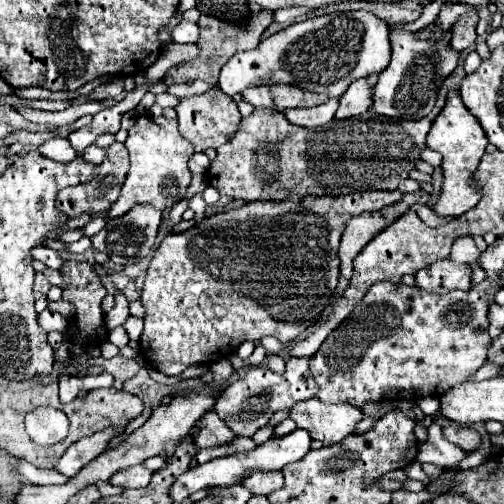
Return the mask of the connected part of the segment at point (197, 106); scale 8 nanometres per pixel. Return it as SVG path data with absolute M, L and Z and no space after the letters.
M211 90L201 96L183 98L175 110L177 110L179 132L185 140L189 140L193 144L195 152L203 152L205 148L219 148L221 144L225 144L235 134L239 120L241 120L237 104L221 90Z

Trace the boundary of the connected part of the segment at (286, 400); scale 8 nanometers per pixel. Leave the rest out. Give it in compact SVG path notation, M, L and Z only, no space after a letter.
M289 358L283 374L273 372L267 366L255 366L247 370L221 392L213 410L237 436L253 436L259 428L267 426L269 418L277 410L293 408L297 402L313 396L317 396L317 384L309 372L309 358Z

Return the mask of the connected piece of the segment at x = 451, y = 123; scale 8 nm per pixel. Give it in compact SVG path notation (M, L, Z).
M457 92L449 94L443 112L433 120L431 132L427 134L427 148L437 150L443 156L443 160L441 160L443 186L441 186L441 194L439 194L435 206L433 206L433 212L437 216L457 218L457 216L463 216L467 210L471 210L479 202L481 192L471 188L471 174L477 170L479 160L485 154L487 144L489 144L489 140L485 136L481 124L465 108L465 104L461 102L459 94Z

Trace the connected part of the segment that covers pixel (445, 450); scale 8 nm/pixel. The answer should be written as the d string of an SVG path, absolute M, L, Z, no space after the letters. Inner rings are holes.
M433 422L427 428L427 432L429 432L429 440L419 446L419 454L417 454L417 460L421 464L431 462L431 464L441 466L441 468L451 468L465 458L467 452L463 452L459 446L451 444L443 436L443 426L439 422Z

